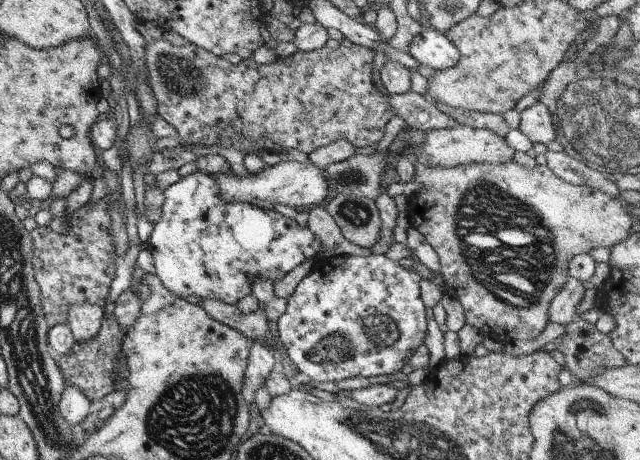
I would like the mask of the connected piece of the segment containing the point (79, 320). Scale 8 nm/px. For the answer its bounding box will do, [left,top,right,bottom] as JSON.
[67,304,103,344]

